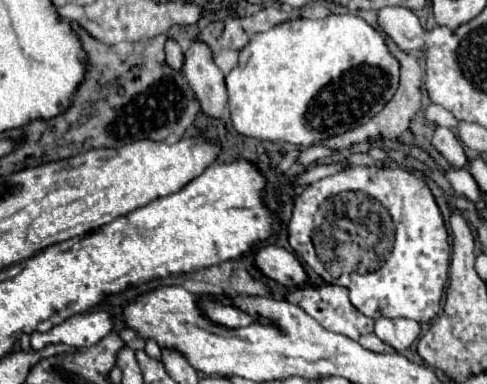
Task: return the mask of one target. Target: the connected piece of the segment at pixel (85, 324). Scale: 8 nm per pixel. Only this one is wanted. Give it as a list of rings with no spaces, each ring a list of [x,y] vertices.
[[[88,311],[66,319],[48,333],[32,333],[32,349],[40,351],[50,343],[66,343],[70,347],[90,347],[104,339],[114,327],[114,317],[108,311]]]

